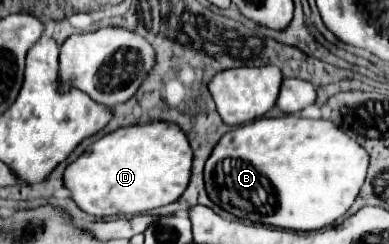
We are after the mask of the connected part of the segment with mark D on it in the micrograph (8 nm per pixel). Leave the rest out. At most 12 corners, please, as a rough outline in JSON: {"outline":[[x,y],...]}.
{"outline":[[174,122],[118,128],[66,172],[92,216],[142,214],[188,188]]}

